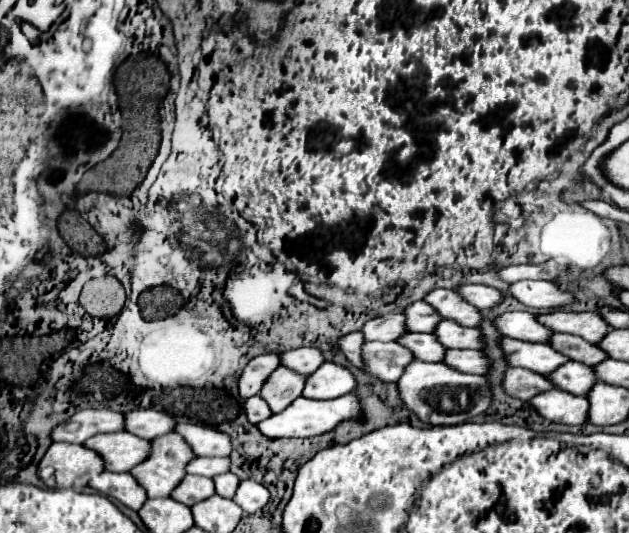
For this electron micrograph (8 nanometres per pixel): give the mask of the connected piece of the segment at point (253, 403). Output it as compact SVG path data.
M250 397L242 403L244 411L246 411L246 419L250 423L256 423L256 421L264 421L266 417L270 417L270 407L266 405L266 401L262 401L260 397Z

